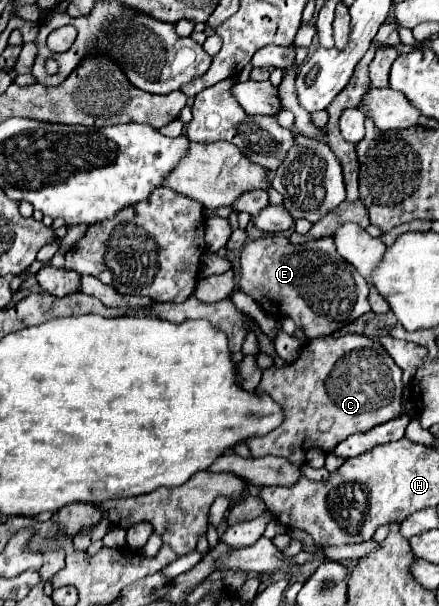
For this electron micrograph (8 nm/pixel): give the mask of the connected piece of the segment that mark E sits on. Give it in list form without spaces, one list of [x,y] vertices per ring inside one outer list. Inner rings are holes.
[[[266,235],[242,249],[240,263],[240,291],[254,297],[262,309],[274,315],[292,317],[306,331],[308,339],[330,335],[370,311],[366,279],[338,255],[332,237],[312,239],[306,245],[290,245],[284,235]]]

